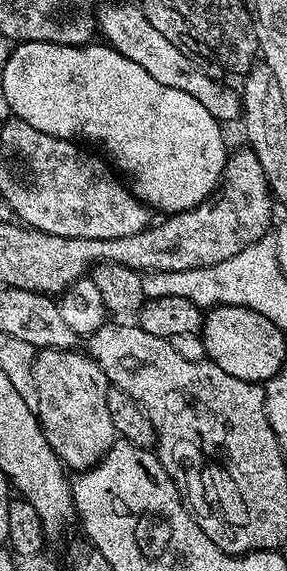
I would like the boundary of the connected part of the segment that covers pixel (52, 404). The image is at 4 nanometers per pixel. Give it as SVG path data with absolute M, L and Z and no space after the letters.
M77 349L38 350L34 355L34 379L38 389L38 423L62 465L74 472L95 466L116 441L106 395L112 387L102 369Z

